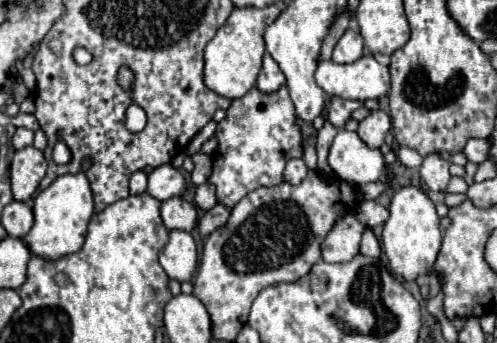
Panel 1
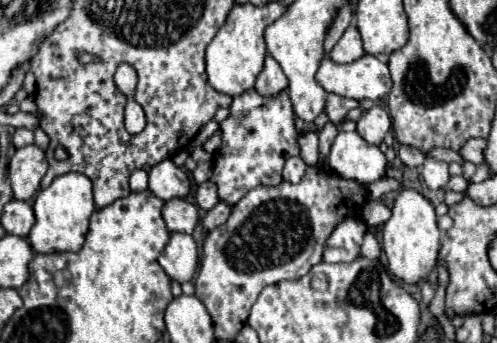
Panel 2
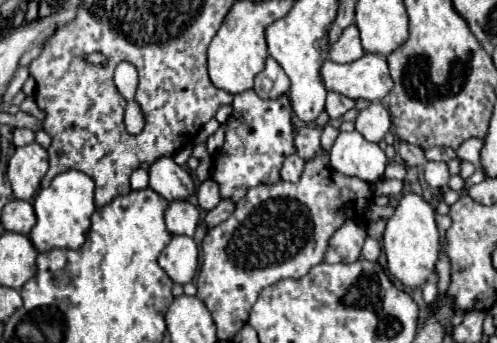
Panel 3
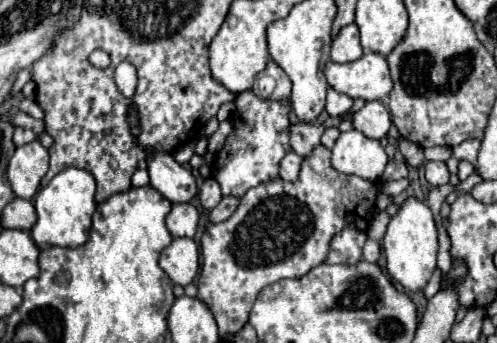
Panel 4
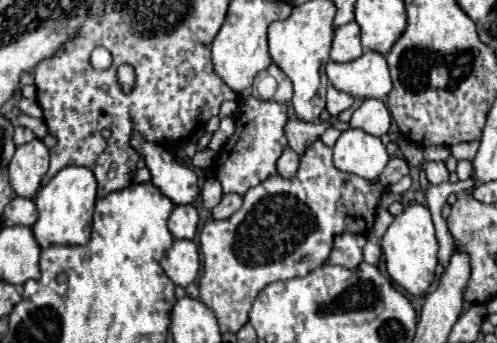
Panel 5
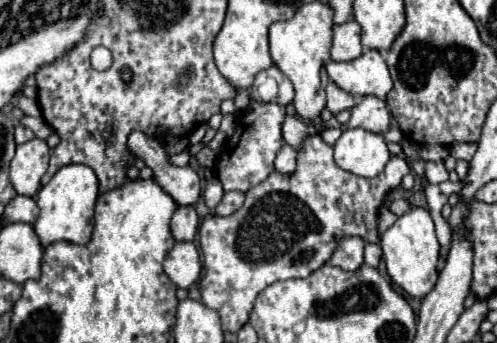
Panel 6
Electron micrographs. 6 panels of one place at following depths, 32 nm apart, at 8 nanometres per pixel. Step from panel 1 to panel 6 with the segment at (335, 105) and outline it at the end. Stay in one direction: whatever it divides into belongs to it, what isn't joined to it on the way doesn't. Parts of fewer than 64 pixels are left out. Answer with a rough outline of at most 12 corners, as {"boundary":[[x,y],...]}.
{"boundary":[[328,84],[328,108],[332,114],[356,104],[352,94]]}

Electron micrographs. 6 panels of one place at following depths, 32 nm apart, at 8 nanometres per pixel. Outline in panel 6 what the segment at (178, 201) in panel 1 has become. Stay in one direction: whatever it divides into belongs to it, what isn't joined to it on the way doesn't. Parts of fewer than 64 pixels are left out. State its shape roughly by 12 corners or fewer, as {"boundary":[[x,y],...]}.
{"boundary":[[178,206],[170,230],[178,242],[194,240],[198,214],[194,206]]}

